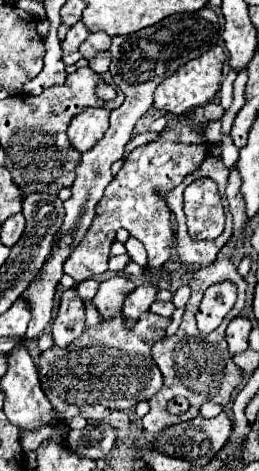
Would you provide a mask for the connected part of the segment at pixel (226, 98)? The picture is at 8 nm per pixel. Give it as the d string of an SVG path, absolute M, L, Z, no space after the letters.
M228 70L228 74L226 74L226 78L224 78L224 82L222 82L222 88L220 88L220 106L224 108L224 110L228 110L230 108L230 104L232 104L232 84L234 84L234 80L236 80L236 70Z

